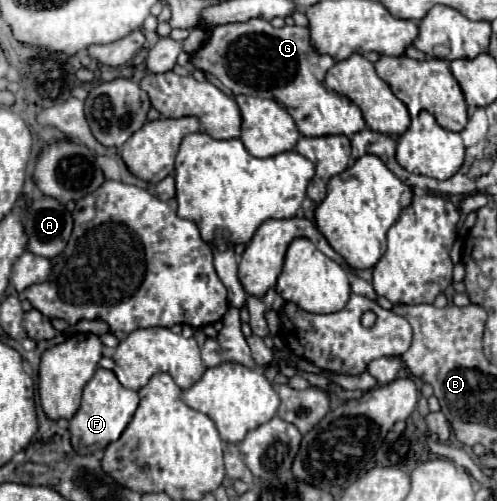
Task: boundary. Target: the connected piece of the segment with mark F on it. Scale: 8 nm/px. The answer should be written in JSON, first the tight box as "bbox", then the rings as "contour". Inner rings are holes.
{"bbox":[69,368,139,454],"contour":[[[97,368],[93,380],[83,390],[83,400],[77,414],[69,420],[71,432],[71,446],[77,454],[93,454],[97,448],[105,448],[107,444],[115,442],[125,426],[131,422],[135,410],[139,406],[139,396],[135,390],[123,388],[117,376],[111,370]]]}

